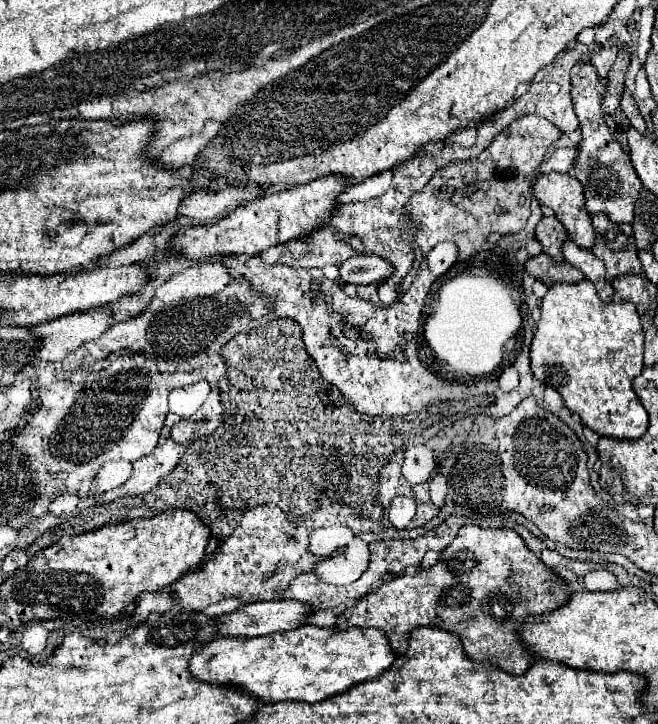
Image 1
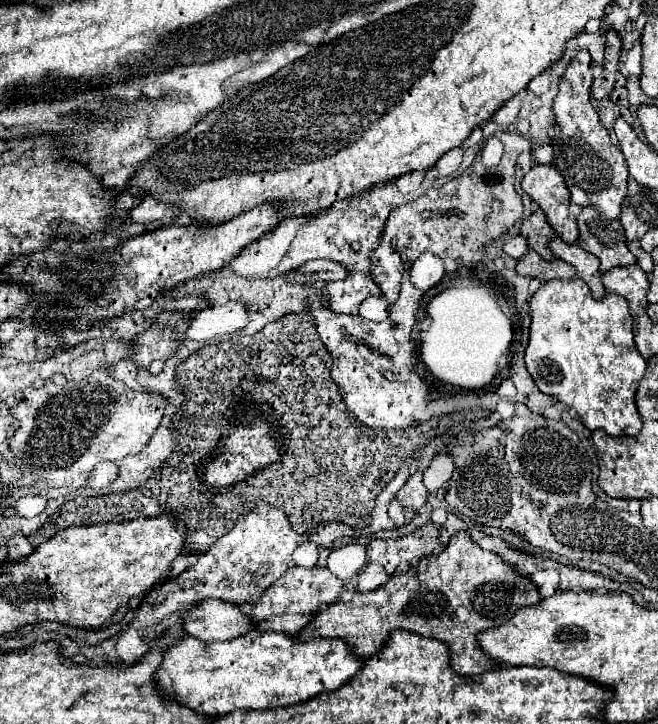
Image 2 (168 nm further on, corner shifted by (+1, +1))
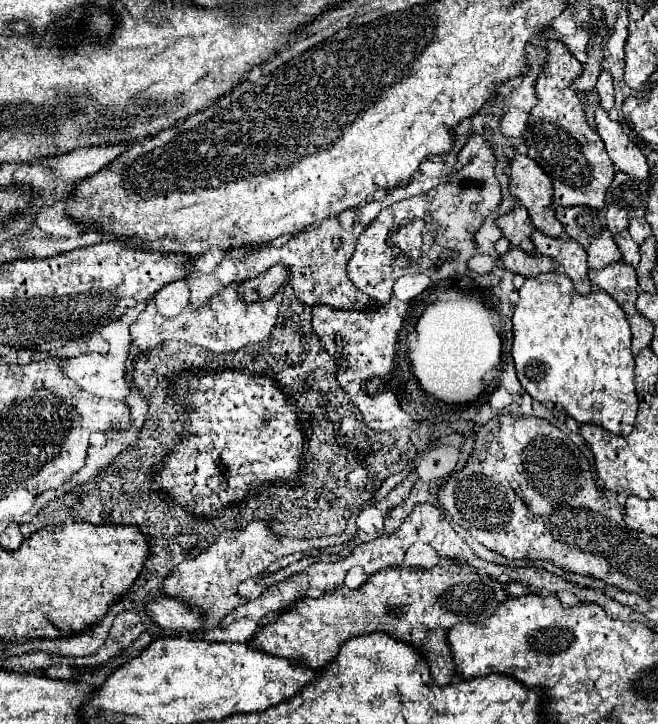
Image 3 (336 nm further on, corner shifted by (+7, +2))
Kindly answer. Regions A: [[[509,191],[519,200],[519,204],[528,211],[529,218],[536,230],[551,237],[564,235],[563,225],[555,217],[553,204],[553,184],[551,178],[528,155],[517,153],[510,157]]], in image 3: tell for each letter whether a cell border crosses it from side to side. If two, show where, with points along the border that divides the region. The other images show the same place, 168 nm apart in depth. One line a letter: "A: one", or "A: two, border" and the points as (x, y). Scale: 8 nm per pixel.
A: one

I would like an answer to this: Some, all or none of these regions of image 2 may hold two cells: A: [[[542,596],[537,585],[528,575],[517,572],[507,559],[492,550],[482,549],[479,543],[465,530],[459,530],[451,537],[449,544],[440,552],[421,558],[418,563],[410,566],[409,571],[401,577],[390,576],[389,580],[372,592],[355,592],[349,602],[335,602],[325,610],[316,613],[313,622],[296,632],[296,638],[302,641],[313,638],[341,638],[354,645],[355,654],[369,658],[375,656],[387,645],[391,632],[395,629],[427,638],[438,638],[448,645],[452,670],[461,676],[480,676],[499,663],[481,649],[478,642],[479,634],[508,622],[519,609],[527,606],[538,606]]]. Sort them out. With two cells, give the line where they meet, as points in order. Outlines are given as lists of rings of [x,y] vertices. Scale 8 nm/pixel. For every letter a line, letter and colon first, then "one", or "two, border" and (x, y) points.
A: one

